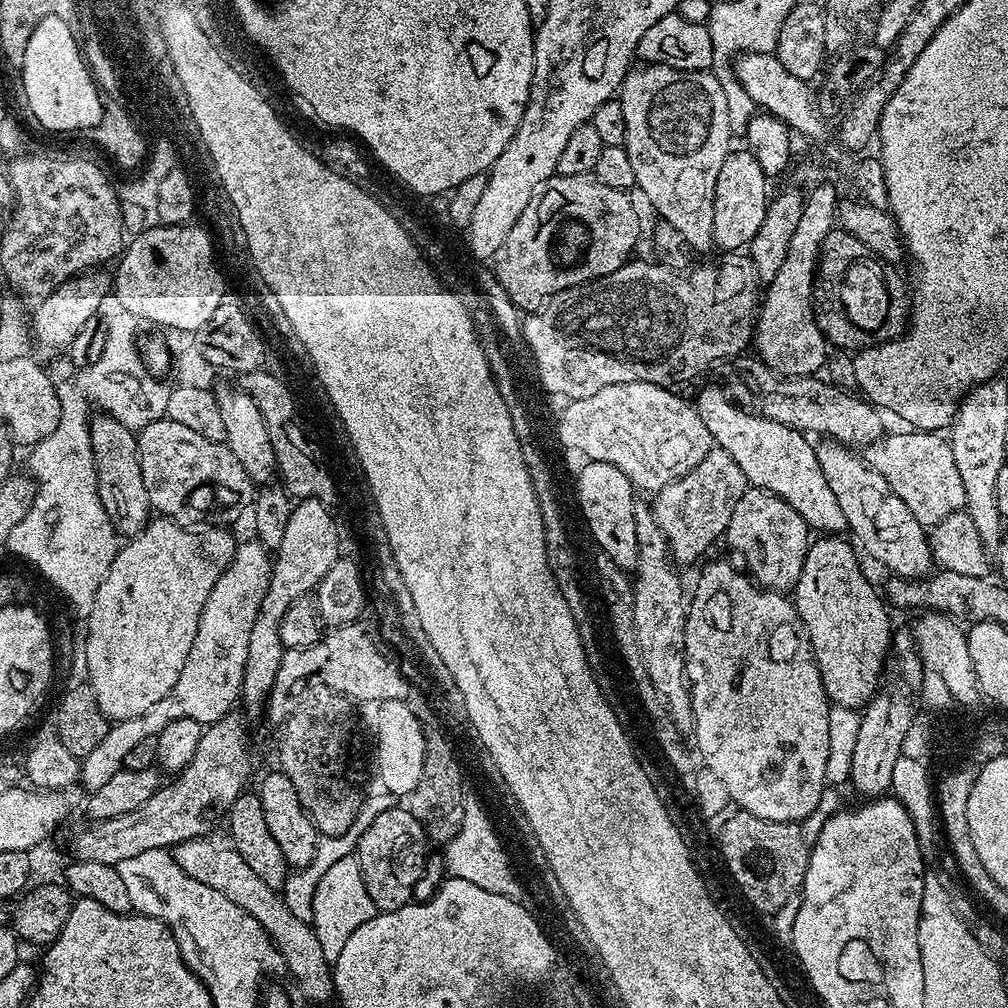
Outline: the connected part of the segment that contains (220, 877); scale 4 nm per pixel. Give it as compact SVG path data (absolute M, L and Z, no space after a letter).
M212 839L187 840L175 845L171 849L172 857L176 859L178 866L182 866L182 870L186 870L186 874L198 878L198 882L206 882L206 886L218 890L218 894L226 894L230 902L242 906L246 914L258 918L258 922L284 957L286 972L296 979L296 984L306 999L331 1001L334 996L332 964L325 941L318 935L317 929L311 923L296 918L285 906L283 895L277 889L266 886L266 882L262 882L262 878L258 878L258 874L254 874L254 870L246 866L242 854L235 852L231 843L219 844Z

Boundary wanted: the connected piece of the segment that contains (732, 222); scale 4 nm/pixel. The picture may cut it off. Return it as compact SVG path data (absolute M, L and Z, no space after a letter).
M747 150L729 151L722 162L722 170L718 170L718 182L714 186L714 241L724 250L740 250L752 243L752 239L762 226L762 218L766 218L770 192L769 177L765 176L762 166L758 166L758 158Z

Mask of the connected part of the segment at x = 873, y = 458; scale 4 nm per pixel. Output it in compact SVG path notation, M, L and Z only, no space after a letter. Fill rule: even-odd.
M904 431L908 432L888 434L882 442L867 445L866 459L886 482L890 482L890 490L910 506L910 514L914 514L920 524L934 526L942 522L942 518L961 511L966 504L966 490L954 462L954 450L945 437L944 440L940 437L943 435L939 431Z

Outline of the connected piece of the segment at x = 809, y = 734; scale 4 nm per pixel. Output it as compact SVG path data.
M712 560L700 572L696 589L691 589L687 601L686 646L684 647L684 673L692 699L694 748L704 759L703 767L714 773L722 786L726 786L728 799L739 811L749 812L770 822L801 822L818 806L826 787L826 762L829 753L830 701L822 686L820 668L812 653L812 643L806 626L798 614L795 603L785 593L761 588L747 571L739 572L728 560Z

